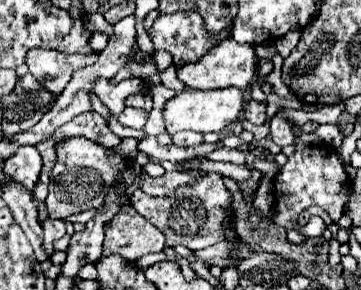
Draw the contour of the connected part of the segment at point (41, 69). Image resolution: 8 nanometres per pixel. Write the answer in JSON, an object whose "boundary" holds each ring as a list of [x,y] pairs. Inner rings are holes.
{"boundary":[[[34,48],[26,56],[26,64],[30,68],[30,74],[38,80],[40,86],[48,88],[52,94],[60,94],[66,84],[70,82],[72,74],[84,66],[94,64],[98,54],[82,56],[82,54],[64,54],[56,50],[42,50]]]}

